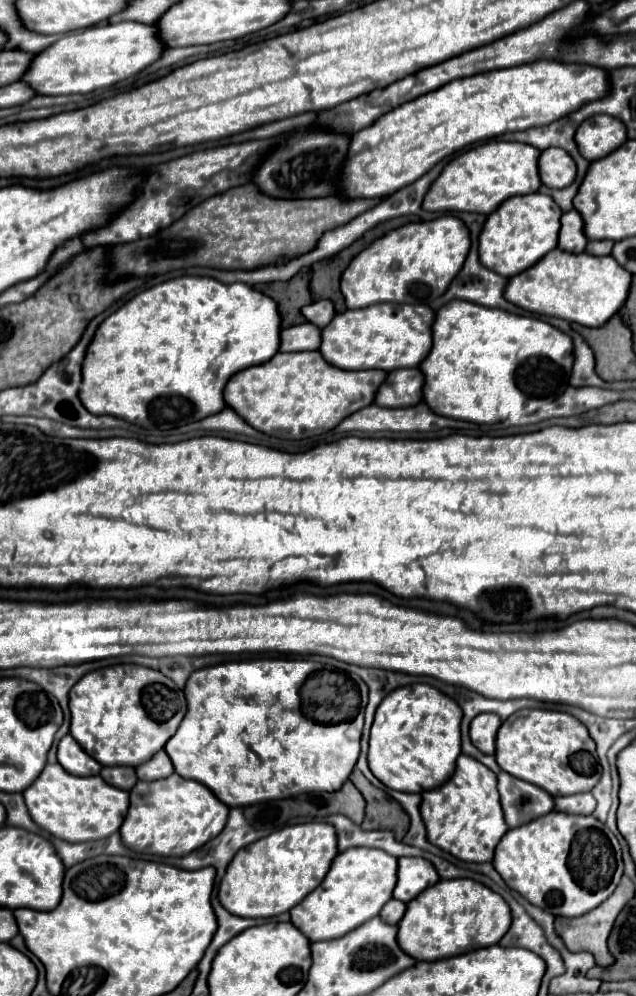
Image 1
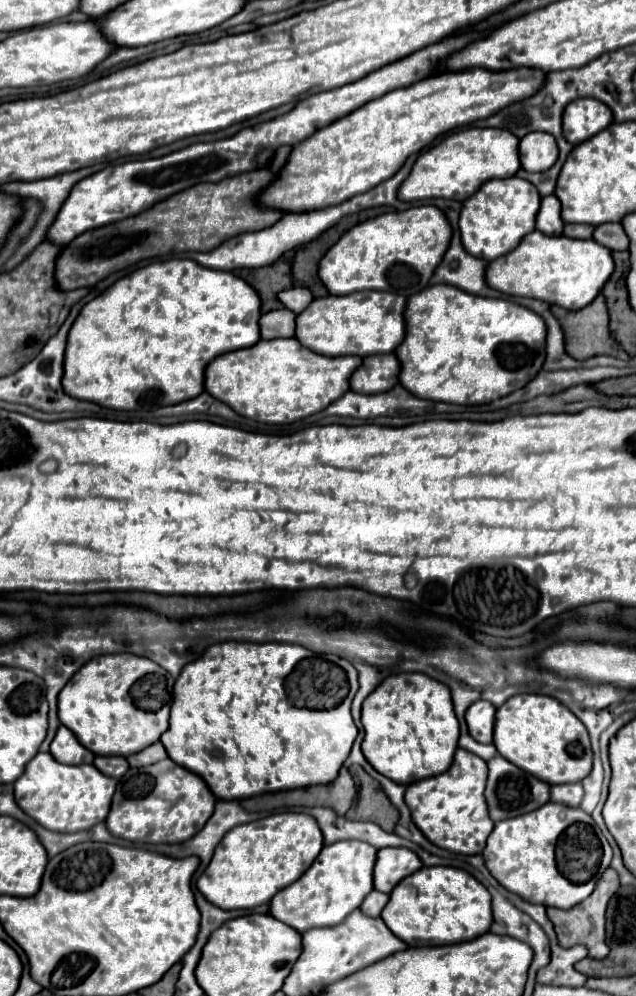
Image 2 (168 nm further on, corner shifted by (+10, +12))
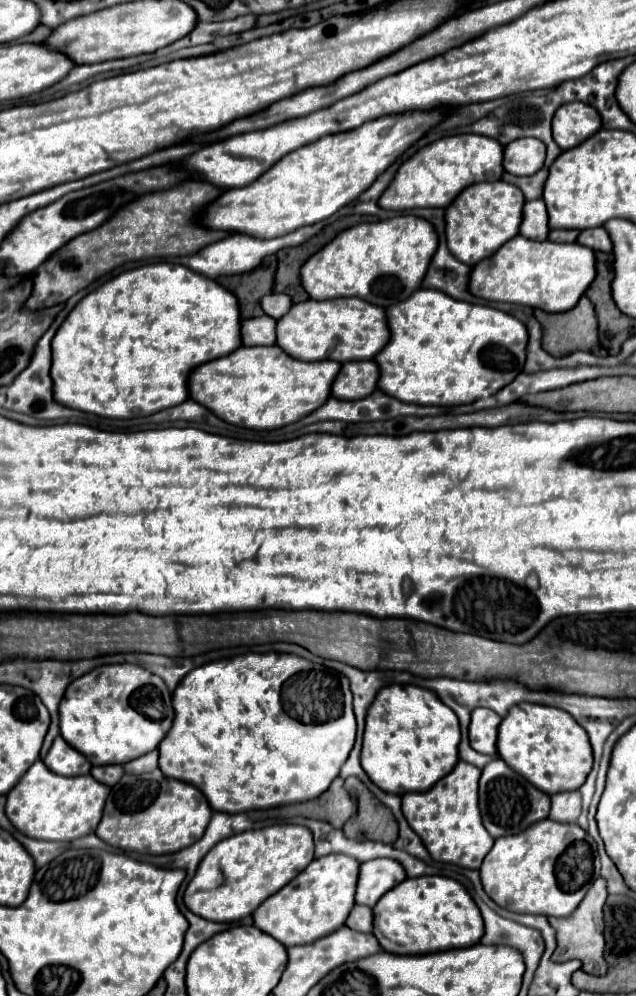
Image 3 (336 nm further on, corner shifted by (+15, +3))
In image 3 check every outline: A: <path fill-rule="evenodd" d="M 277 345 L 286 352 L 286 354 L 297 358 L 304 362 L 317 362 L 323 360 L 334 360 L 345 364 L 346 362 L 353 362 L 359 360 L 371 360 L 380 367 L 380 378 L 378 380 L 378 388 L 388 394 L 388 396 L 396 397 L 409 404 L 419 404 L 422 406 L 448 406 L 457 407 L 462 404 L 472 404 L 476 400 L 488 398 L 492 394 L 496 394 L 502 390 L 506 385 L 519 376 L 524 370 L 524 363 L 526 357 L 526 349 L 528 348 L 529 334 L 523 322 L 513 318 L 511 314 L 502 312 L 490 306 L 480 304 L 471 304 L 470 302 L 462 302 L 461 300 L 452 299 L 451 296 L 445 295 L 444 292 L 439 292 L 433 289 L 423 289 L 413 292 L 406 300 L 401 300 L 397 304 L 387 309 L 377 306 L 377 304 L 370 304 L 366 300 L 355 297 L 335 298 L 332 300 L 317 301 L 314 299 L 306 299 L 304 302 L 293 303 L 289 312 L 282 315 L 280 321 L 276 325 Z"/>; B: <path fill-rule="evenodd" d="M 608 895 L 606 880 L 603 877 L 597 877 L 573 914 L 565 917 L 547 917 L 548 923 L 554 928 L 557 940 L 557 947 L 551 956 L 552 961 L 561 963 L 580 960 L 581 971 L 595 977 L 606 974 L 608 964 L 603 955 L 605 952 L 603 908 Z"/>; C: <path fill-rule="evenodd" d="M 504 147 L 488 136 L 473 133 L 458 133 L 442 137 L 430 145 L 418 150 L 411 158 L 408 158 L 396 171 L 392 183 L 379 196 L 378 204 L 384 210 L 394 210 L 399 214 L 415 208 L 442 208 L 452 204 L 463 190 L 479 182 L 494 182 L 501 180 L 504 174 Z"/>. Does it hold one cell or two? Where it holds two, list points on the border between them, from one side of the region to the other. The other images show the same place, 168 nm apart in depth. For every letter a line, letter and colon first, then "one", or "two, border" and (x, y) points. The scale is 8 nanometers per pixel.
A: two, border (386, 309), (385, 314), (390, 333), (389, 340), (372, 358)
B: one
C: one

